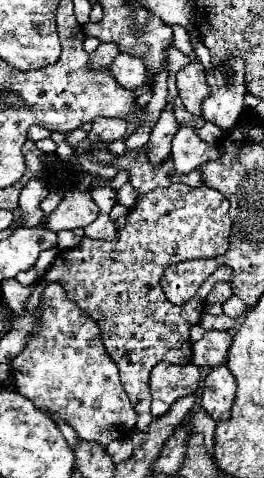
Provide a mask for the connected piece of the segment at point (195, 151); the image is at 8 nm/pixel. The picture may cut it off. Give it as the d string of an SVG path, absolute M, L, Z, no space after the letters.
M181 126L173 138L171 160L173 160L177 172L187 174L205 162L217 160L219 154L221 154L221 148L215 144L203 142L197 136L193 126Z

